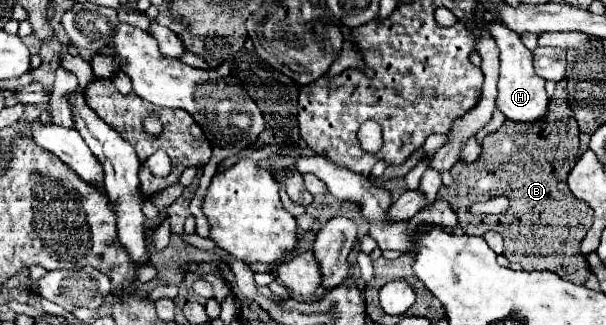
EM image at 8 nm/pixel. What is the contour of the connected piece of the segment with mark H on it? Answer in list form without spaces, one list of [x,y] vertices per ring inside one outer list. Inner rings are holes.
[[[489,23],[489,31],[501,51],[499,55],[499,95],[497,109],[505,113],[509,121],[539,121],[547,111],[549,99],[545,93],[545,79],[535,75],[533,71],[533,53],[521,43],[519,35],[499,23]]]

